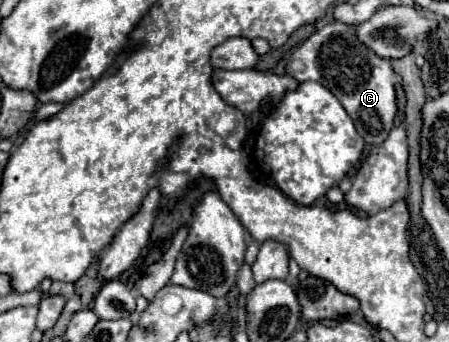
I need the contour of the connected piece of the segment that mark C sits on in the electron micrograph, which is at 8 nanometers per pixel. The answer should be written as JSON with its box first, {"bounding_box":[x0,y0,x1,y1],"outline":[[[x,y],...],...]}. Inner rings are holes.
{"bounding_box":[285,22,397,146],"outline":[[[329,22],[315,30],[305,42],[295,48],[285,66],[285,74],[293,76],[297,82],[315,80],[331,90],[355,122],[361,138],[371,146],[381,144],[393,128],[397,102],[391,62],[387,58],[375,56],[371,48],[359,42],[359,38],[355,36],[355,26]]]}

